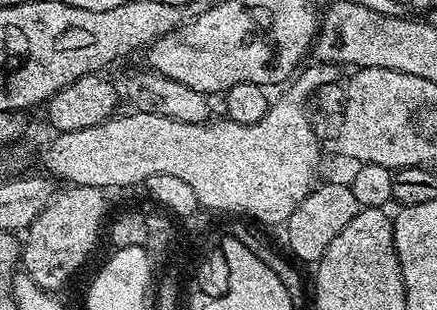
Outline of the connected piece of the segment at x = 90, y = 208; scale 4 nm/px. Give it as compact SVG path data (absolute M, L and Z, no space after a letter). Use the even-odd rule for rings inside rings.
M69 185L42 208L22 238L22 270L24 266L23 273L32 278L34 284L49 292L60 292L71 280L72 273L87 260L96 241L102 238L100 229L103 231L106 226L104 213L108 210L108 202L104 194L98 186Z

